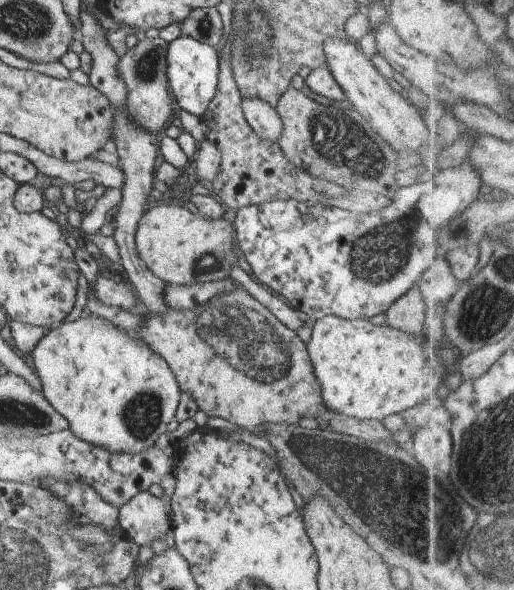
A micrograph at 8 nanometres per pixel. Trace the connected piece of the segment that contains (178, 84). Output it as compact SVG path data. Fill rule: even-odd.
M179 35L168 42L164 70L171 94L180 110L201 116L211 98L213 98L218 81L218 54L214 47L203 44L187 35Z

